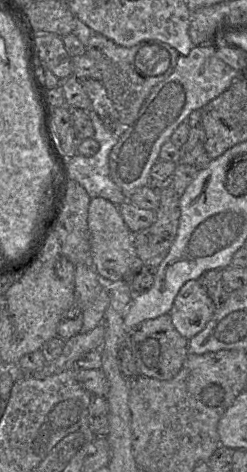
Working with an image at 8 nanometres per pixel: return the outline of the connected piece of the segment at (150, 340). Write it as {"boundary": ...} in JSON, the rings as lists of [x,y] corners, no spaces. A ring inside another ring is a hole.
{"boundary":[[[169,314],[144,320],[128,329],[128,340],[131,343],[139,375],[158,380],[170,380],[176,376],[189,354],[189,339],[178,332]]]}

